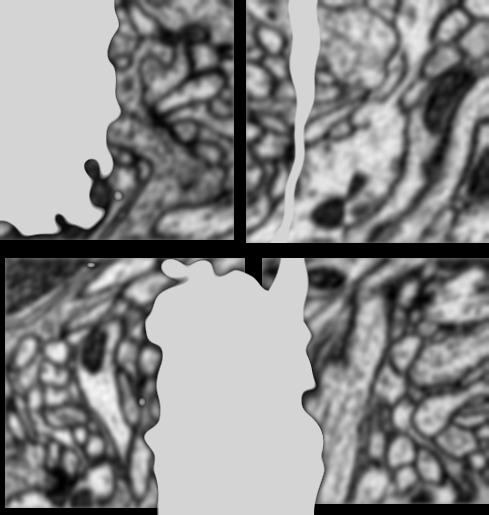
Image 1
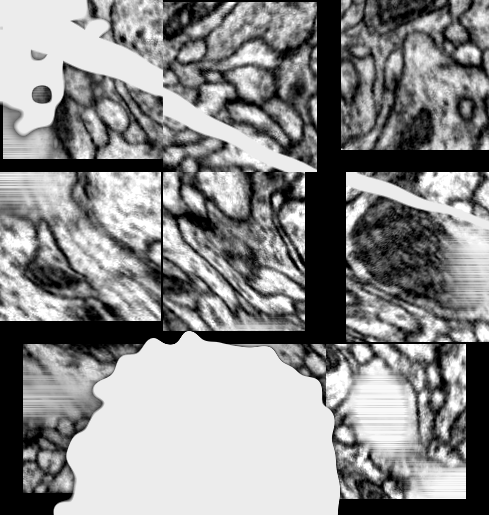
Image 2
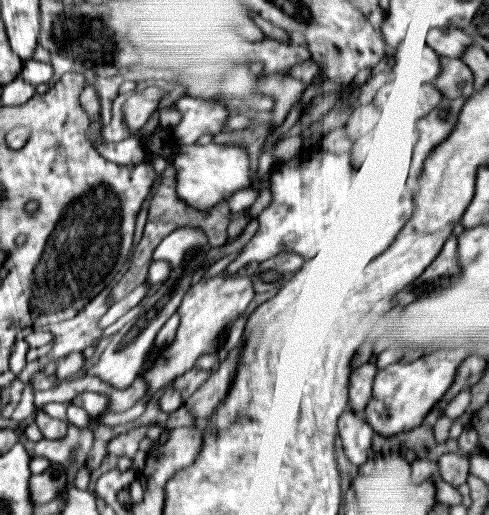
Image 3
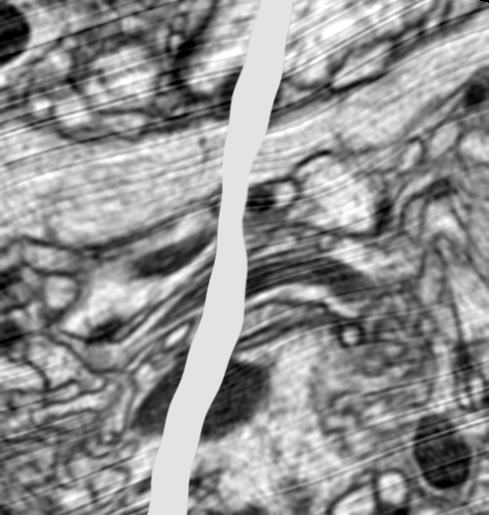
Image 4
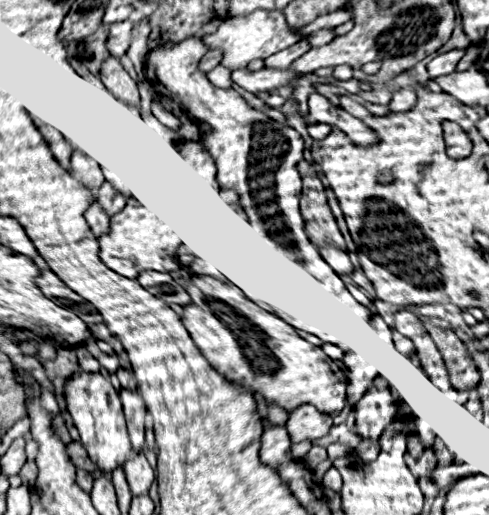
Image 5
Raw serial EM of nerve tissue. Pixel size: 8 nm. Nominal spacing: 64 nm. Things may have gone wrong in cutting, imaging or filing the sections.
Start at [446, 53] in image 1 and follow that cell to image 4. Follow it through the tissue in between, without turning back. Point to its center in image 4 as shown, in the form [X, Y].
[447, 134]

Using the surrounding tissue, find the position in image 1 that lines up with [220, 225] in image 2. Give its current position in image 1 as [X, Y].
[207, 198]

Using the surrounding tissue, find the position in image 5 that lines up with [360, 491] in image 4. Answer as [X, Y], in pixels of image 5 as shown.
[447, 85]

